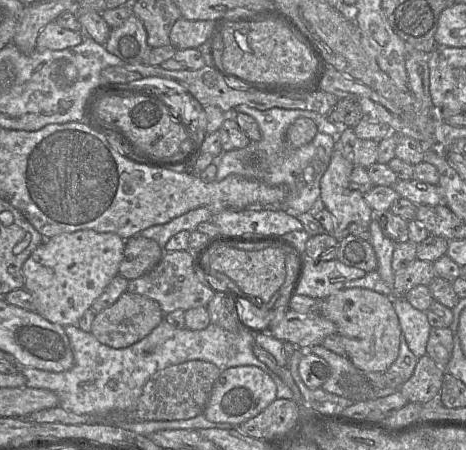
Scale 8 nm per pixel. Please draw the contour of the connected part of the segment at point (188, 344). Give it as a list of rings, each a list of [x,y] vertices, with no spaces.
[[[165,318],[145,338],[126,348],[112,348],[99,342],[91,332],[84,332],[76,325],[65,326],[74,365],[67,371],[52,372],[33,367],[21,368],[26,386],[48,389],[59,398],[59,406],[75,414],[108,413],[112,410],[134,411],[146,382],[158,371],[191,360],[203,360],[216,365],[221,372],[237,366],[257,366],[265,371],[277,386],[277,399],[294,400],[293,391],[253,353],[257,343],[268,351],[281,367],[288,366],[288,359],[298,348],[291,342],[282,342],[269,332],[253,332],[249,328],[232,333],[210,323],[203,330],[178,329]]]

